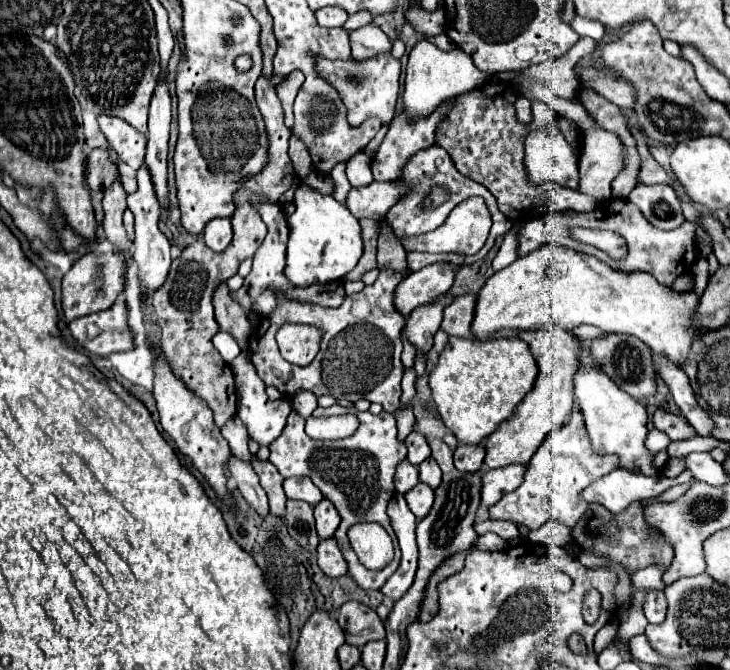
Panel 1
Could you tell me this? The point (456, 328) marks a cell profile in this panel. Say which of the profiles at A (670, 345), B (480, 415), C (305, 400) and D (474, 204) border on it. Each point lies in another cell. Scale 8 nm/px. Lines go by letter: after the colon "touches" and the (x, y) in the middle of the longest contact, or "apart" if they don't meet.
A: touches (473, 317)
B: touches (462, 337)
C: apart
D: apart

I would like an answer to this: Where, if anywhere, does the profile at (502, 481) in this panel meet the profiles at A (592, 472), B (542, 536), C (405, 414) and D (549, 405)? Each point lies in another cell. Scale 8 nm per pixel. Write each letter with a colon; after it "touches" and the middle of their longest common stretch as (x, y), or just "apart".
A: touches (511, 491)
B: apart
C: apart
D: touches (506, 466)

